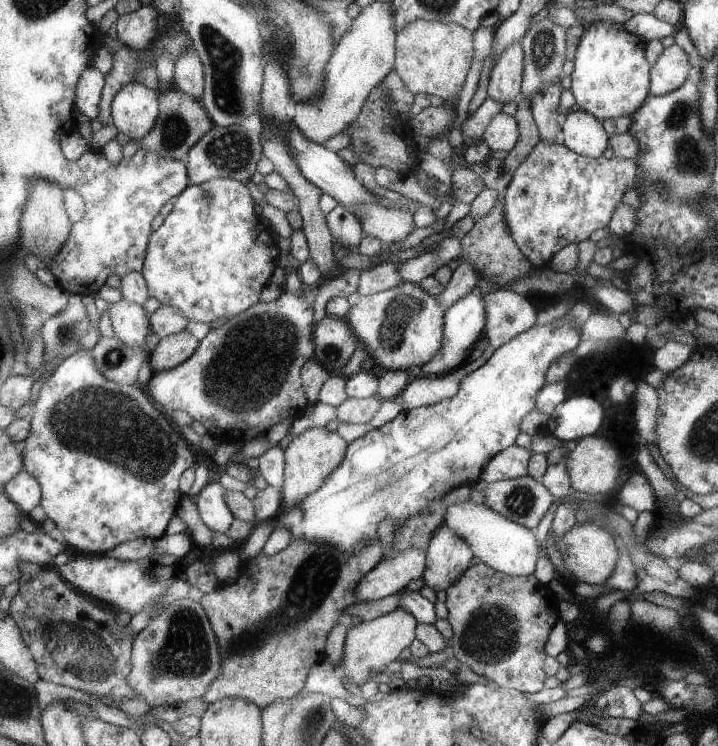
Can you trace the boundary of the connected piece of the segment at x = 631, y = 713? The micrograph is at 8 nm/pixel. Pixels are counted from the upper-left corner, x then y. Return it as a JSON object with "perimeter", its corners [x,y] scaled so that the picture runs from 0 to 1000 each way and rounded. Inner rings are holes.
{"perimeter":[[[857,918],[843,932],[845,936],[843,957],[854,962],[876,962],[876,965],[890,969],[891,962],[898,957],[896,944],[887,938],[887,933],[877,920]]]}

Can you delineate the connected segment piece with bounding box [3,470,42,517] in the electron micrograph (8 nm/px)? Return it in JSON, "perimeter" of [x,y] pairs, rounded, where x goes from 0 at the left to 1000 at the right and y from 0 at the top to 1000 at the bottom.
{"perimeter":[[[35,630],[7,650],[4,658],[38,693],[56,677],[58,669],[56,646]]]}

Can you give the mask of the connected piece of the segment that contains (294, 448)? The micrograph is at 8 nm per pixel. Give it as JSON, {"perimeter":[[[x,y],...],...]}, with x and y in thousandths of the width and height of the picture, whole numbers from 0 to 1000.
{"perimeter":[[[432,572],[408,586],[396,603],[398,609],[397,646],[391,653],[396,670],[394,684],[411,681],[436,658],[451,650],[453,642],[481,617],[487,594],[471,576],[458,578],[453,572]]]}

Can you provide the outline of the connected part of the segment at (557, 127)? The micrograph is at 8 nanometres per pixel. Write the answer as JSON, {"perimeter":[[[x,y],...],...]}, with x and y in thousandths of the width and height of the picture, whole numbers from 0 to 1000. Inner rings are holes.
{"perimeter":[[[779,107],[763,114],[744,131],[741,149],[752,174],[752,188],[756,190],[783,190],[783,168],[790,157],[780,149],[784,122]]]}

